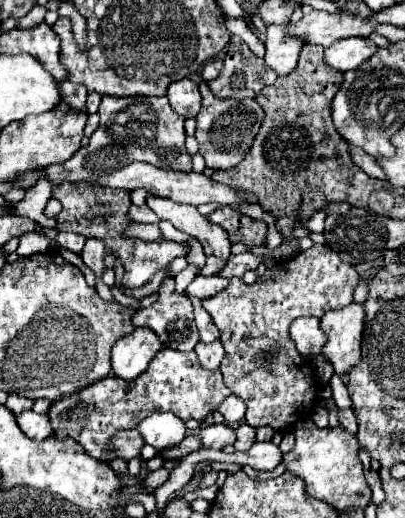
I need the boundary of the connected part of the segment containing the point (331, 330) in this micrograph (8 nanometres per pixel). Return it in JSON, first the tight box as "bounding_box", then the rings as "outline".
{"bounding_box":[320,302,364,384],"outline":[[[352,302],[344,308],[330,310],[320,318],[320,326],[328,336],[322,354],[334,364],[334,372],[347,384],[348,370],[360,362],[364,304]]]}

